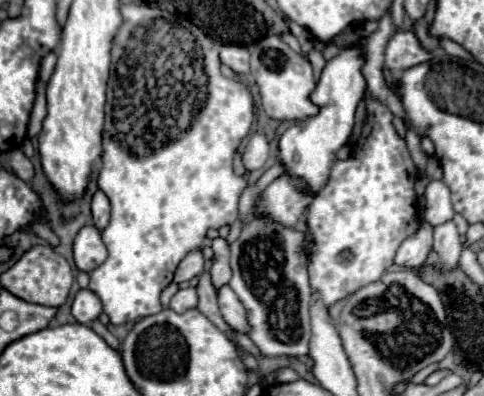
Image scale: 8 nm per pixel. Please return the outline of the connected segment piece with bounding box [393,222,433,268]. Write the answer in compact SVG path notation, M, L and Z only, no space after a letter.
M423 222L419 230L401 244L401 248L395 254L395 264L405 268L419 268L425 264L427 254L431 252L431 238L433 238L433 226Z

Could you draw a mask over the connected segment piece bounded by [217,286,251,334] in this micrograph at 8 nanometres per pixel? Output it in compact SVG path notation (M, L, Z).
M225 286L225 288L219 288L217 296L219 296L219 308L221 308L223 320L225 320L235 332L239 332L239 334L249 334L251 326L249 326L249 322L247 322L247 310L245 310L245 306L237 300L235 292L233 292L229 286Z

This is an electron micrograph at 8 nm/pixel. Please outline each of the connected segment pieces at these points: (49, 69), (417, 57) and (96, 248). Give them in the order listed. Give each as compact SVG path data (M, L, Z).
M54 52L48 53L41 61L39 79L47 84L56 66L57 57Z
M397 32L389 40L387 50L385 50L385 66L395 74L405 72L417 64L423 64L429 58L431 54L421 48L413 32Z
M93 226L81 228L75 238L73 256L81 272L93 272L97 266L101 266L107 260L107 248L101 240L101 232L97 232Z

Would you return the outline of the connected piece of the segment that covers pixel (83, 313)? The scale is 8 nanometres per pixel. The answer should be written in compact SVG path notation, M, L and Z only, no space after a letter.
M79 290L79 294L75 296L73 300L73 308L71 308L75 320L79 324L85 324L89 326L93 320L99 318L99 314L103 312L101 310L101 302L97 300L97 296L93 296L93 292L89 290Z

